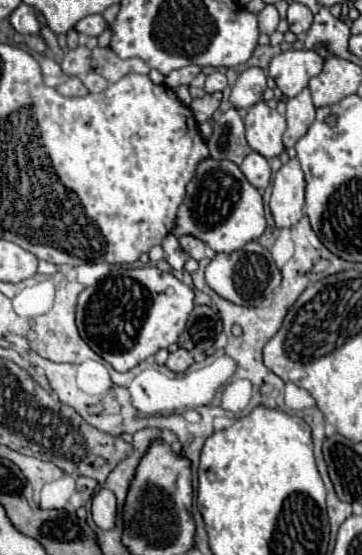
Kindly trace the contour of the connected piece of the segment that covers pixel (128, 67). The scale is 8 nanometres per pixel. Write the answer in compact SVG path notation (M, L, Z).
M110 47L92 49L92 67L102 77L106 77L108 83L116 83L118 79L122 79L128 73L148 73L150 71L150 67L142 59L138 59L138 57L120 59Z

